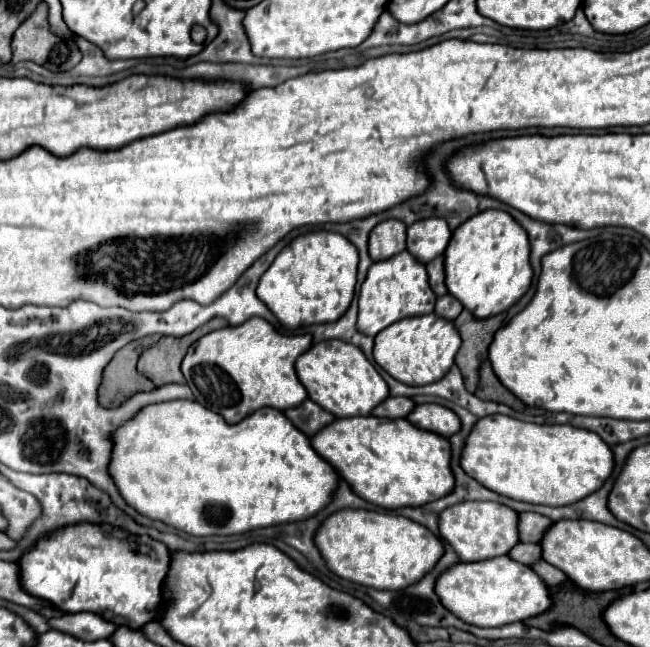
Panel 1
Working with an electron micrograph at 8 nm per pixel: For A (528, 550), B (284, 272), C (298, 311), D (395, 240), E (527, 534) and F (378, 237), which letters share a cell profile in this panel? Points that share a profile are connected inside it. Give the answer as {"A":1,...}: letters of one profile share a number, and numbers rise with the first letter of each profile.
{"A":1,"B":2,"C":2,"D":3,"E":4,"F":3}

